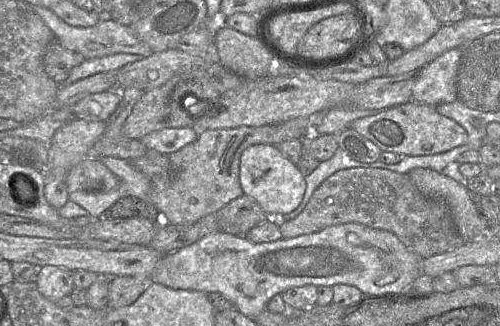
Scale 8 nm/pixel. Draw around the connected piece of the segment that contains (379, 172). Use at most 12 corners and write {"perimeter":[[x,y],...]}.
{"perimeter":[[380,168],[324,180],[283,238],[345,223],[423,259],[462,246],[447,206]]}

